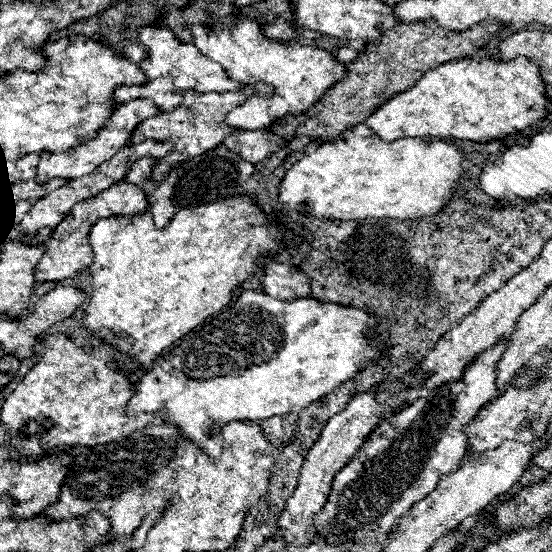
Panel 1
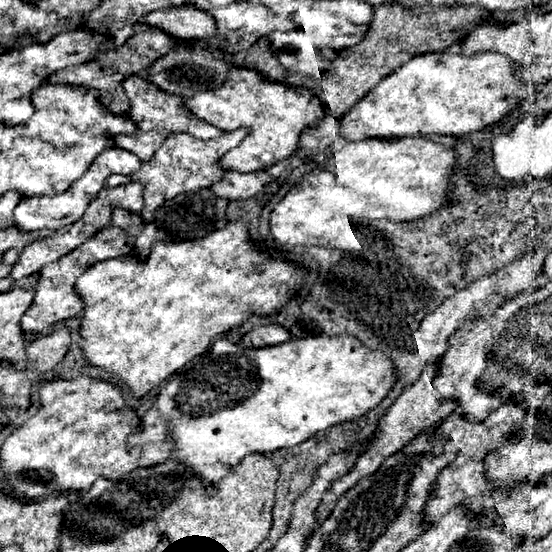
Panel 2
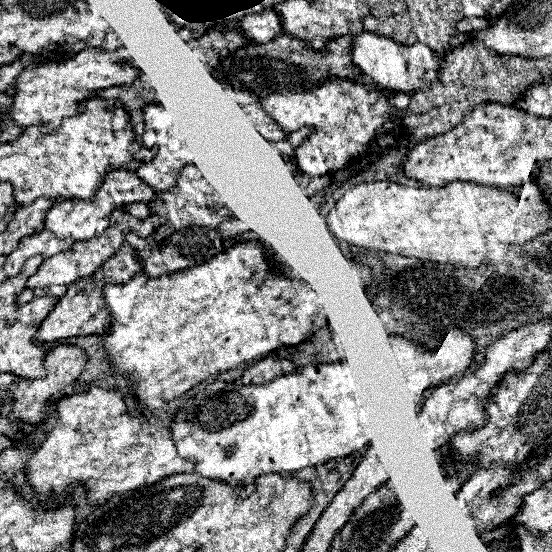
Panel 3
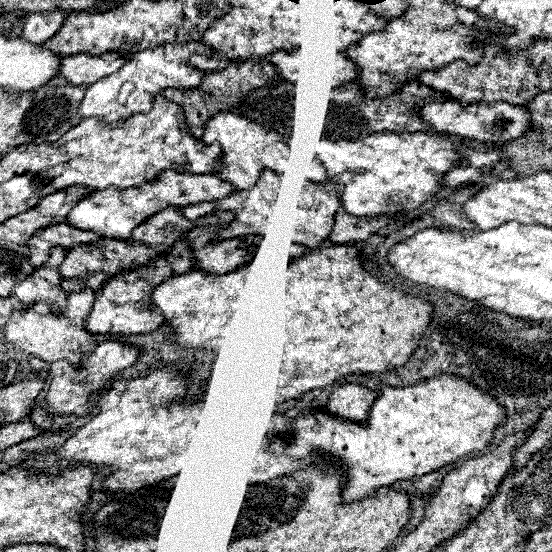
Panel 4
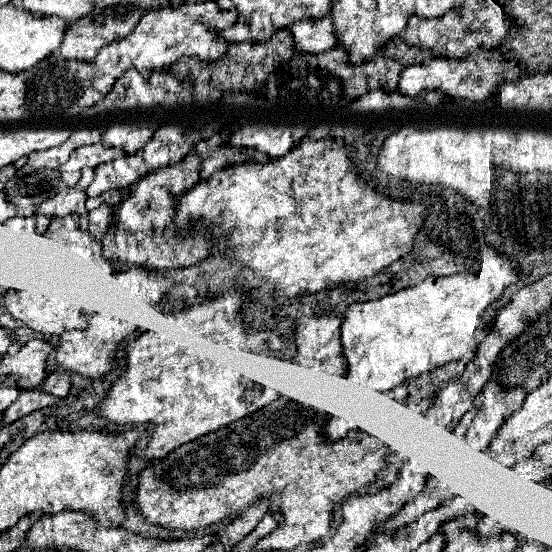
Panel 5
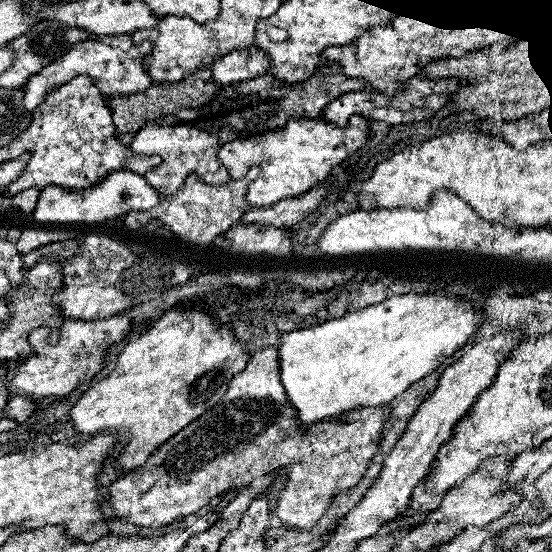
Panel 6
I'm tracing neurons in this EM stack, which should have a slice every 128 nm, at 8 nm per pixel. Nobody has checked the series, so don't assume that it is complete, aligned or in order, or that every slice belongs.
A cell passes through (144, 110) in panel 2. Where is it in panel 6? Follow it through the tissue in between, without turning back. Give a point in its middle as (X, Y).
(174, 142)

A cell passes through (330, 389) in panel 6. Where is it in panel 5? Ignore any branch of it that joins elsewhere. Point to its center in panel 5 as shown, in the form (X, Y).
(438, 320)

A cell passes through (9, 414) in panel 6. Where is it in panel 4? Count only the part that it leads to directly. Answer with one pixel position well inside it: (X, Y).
(39, 416)

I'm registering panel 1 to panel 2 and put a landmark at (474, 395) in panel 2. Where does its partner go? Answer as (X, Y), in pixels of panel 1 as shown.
(507, 398)

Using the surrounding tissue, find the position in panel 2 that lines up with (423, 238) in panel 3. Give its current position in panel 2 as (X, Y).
(378, 190)

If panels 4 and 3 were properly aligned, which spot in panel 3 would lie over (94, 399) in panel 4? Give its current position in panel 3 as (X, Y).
(73, 400)

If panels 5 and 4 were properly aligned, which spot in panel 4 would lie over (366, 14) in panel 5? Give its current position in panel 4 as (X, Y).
(409, 56)

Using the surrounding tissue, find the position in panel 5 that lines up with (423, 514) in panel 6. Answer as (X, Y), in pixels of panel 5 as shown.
(446, 498)

